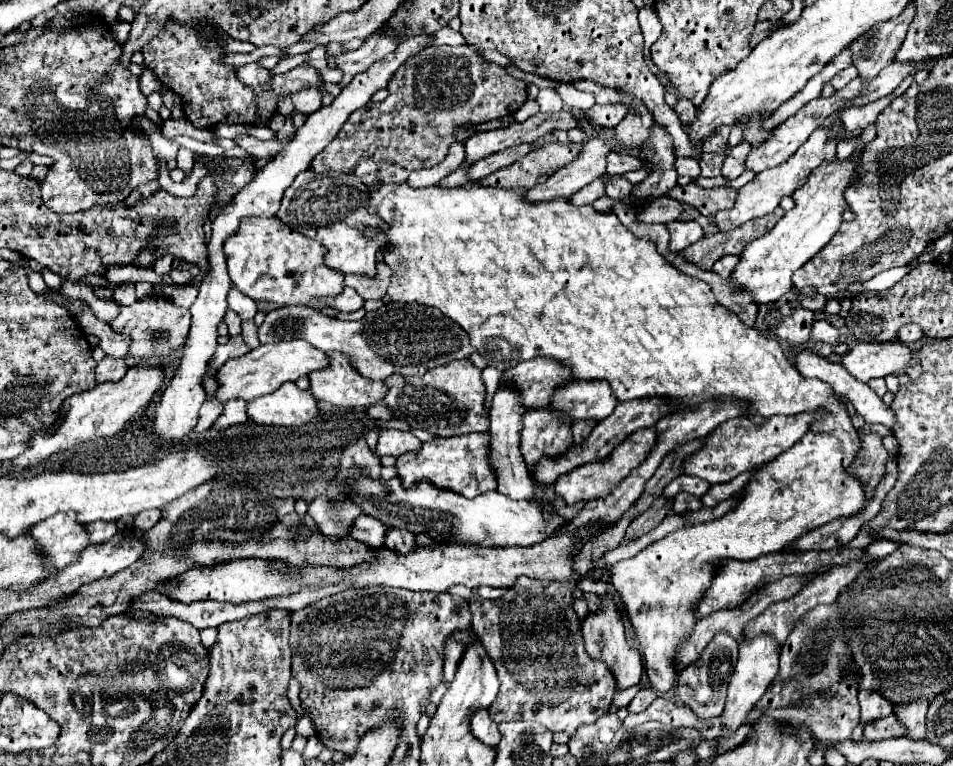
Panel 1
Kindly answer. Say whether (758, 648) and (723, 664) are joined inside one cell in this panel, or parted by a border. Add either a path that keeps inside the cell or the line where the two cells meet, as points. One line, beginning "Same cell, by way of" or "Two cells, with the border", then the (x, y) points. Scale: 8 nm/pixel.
Two cells, with the border (719, 716), (722, 715), (724, 709), (727, 694), (727, 683), (730, 681), (731, 675), (734, 673), (734, 666), (739, 656), (739, 643)

